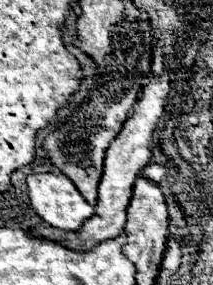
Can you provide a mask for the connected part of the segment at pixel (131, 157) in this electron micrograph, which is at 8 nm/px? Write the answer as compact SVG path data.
M163 67L163 73L157 75L157 77L151 77L151 81L143 87L139 99L137 99L135 105L133 105L133 115L127 117L127 121L123 123L123 129L115 135L115 139L109 143L109 147L107 147L107 151L105 151L103 175L101 175L101 181L99 181L99 199L97 199L93 217L87 219L87 221L83 223L83 227L81 227L77 233L71 233L71 235L69 235L69 231L53 229L53 227L47 225L47 223L41 223L41 225L37 225L35 229L31 229L33 235L49 237L49 239L53 239L53 241L63 243L63 245L69 247L69 249L79 249L79 251L83 251L83 249L93 247L93 245L99 243L99 241L117 237L117 235L123 231L123 225L125 225L125 209L127 209L129 199L131 199L133 183L135 183L135 179L141 175L145 163L151 161L151 137L153 137L153 129L155 129L159 117L163 115L163 107L165 107L167 93L169 93L169 69Z

